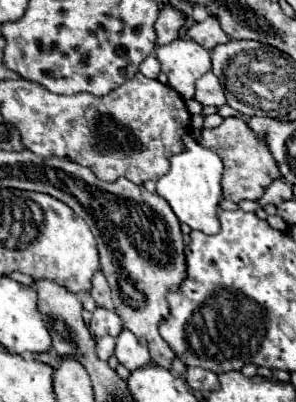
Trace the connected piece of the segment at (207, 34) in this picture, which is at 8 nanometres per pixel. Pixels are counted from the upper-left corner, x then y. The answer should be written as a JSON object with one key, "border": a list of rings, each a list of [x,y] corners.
{"border":[[[210,17],[210,19],[206,19],[206,21],[202,21],[202,23],[196,23],[194,27],[190,27],[188,35],[190,35],[198,45],[202,45],[202,47],[208,49],[208,51],[212,51],[212,49],[214,49],[216,45],[220,45],[220,43],[230,41],[230,37],[228,37],[228,35],[224,33],[224,29],[220,27],[220,21],[214,19],[214,17]]]}

